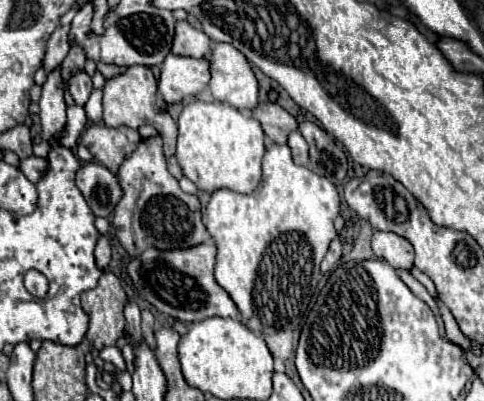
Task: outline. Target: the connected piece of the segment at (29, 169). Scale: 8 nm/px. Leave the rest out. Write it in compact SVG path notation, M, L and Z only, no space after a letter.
M36 156L24 158L24 160L20 160L18 170L22 170L22 174L24 174L30 182L38 182L40 176L46 172L46 160L44 160L44 158L36 158Z

